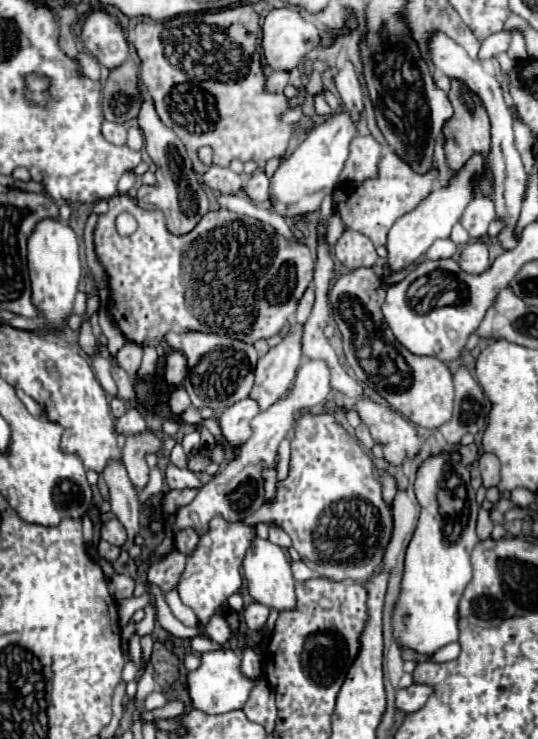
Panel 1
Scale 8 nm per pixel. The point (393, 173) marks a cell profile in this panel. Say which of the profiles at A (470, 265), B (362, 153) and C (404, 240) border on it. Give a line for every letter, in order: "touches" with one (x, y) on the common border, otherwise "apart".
A: apart
B: touches (369, 177)
C: touches (406, 213)

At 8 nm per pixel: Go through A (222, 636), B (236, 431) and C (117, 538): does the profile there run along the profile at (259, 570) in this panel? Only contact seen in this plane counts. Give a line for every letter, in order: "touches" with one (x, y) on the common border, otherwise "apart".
A: apart
B: apart
C: apart

